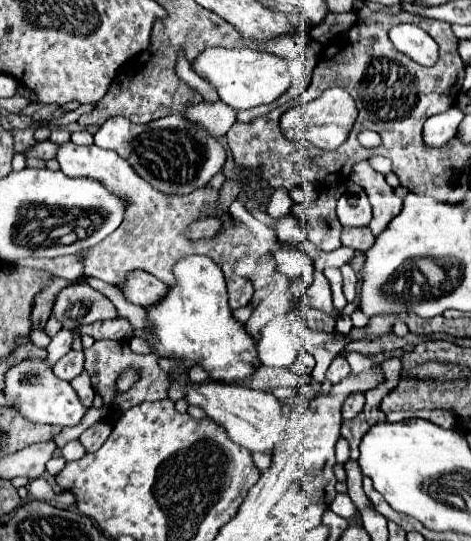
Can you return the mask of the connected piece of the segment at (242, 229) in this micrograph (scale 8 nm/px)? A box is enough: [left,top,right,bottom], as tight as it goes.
[58,142,264,308]

